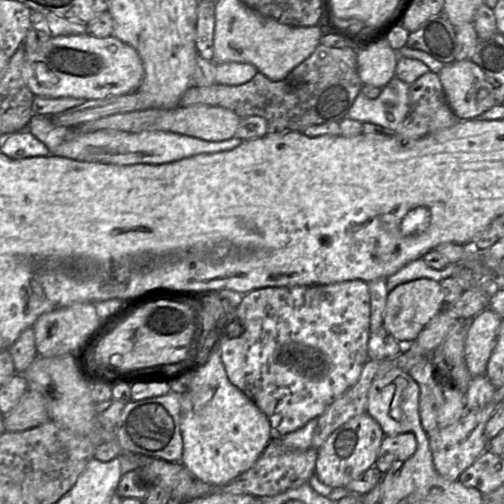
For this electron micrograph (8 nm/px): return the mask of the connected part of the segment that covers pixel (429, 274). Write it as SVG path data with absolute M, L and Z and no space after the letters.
M417 259L407 263L399 271L386 278L387 291L392 291L400 284L421 279L428 278L440 282L457 273L457 266L455 264L448 264L441 270L436 270L429 267L423 259Z

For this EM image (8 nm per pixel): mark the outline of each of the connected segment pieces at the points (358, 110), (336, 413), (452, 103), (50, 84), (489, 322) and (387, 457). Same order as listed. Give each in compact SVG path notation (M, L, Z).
M394 76L376 99L369 99L360 91L346 117L395 131L410 113L408 93L409 85Z
M368 360L357 382L331 403L317 419L312 447L319 449L326 439L352 417L367 413L368 391L380 369L380 362Z
M471 59L445 64L438 76L448 105L460 120L477 118L498 104L484 72Z
M67 35L51 37L35 52L25 53L21 74L34 96L101 100L136 92L144 68L137 51L117 38Z
M485 309L472 319L465 340L465 360L472 377L486 374L502 318Z
M412 433L384 436L379 448L375 466L387 473L394 466L409 459L416 450L416 438Z

